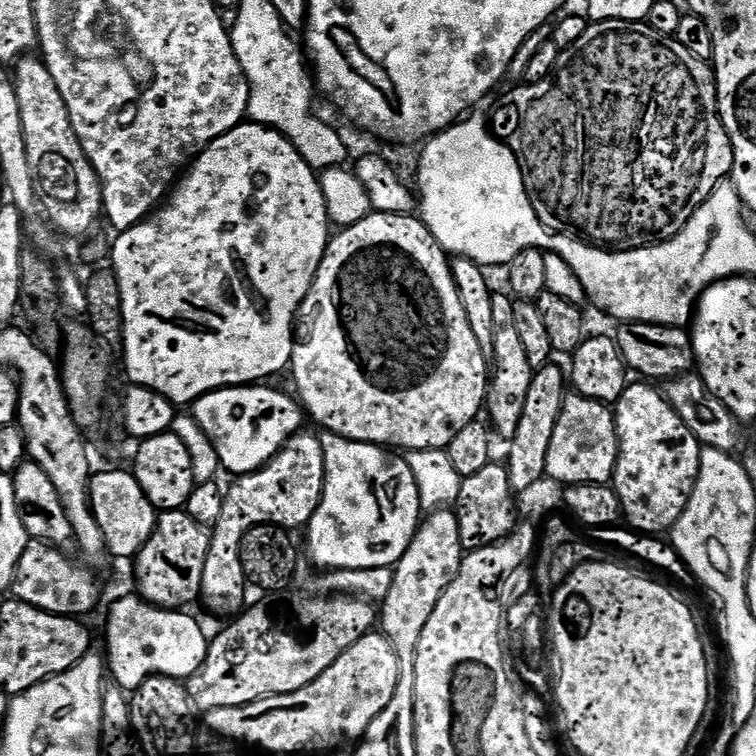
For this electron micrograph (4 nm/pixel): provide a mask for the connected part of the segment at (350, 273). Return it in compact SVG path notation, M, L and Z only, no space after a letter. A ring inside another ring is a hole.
M372 210L368 216L362 218L361 221L354 222L348 227L341 227L335 235L329 239L328 248L324 251L322 262L316 271L314 282L310 286L308 296L305 298L302 305L302 316L308 319L308 337L304 341L297 343L292 349L292 362L290 365L290 373L296 379L296 392L305 413L309 417L312 416L321 424L321 429L324 432L333 432L335 436L345 436L348 440L357 440L358 442L366 442L367 444L379 444L389 450L407 450L413 452L414 450L430 450L431 448L447 449L448 444L453 442L454 436L460 430L465 429L470 423L478 420L478 417L485 411L486 401L488 398L488 385L490 383L490 360L489 357L482 354L482 346L478 346L478 338L474 338L474 330L470 330L470 321L466 318L466 310L462 310L462 298L458 298L458 286L452 277L452 265L450 263L449 253L445 252L442 246L438 246L438 242L434 238L434 234L430 234L430 230L424 221L420 219L419 215L400 215L398 213L384 213Z

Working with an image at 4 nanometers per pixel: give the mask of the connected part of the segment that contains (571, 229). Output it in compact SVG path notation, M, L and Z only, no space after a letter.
M597 20L589 23L586 34L582 34L572 48L561 51L550 75L541 80L521 83L513 92L505 94L504 101L493 110L492 120L490 116L490 127L493 136L516 156L526 194L534 206L534 214L538 214L547 228L552 232L579 233L583 239L612 250L661 244L663 240L674 238L684 229L686 222L690 222L694 210L698 210L698 206L710 198L712 191L732 175L734 150L726 126L720 120L716 77L709 61L699 60L675 38L663 36L648 22L639 20Z

